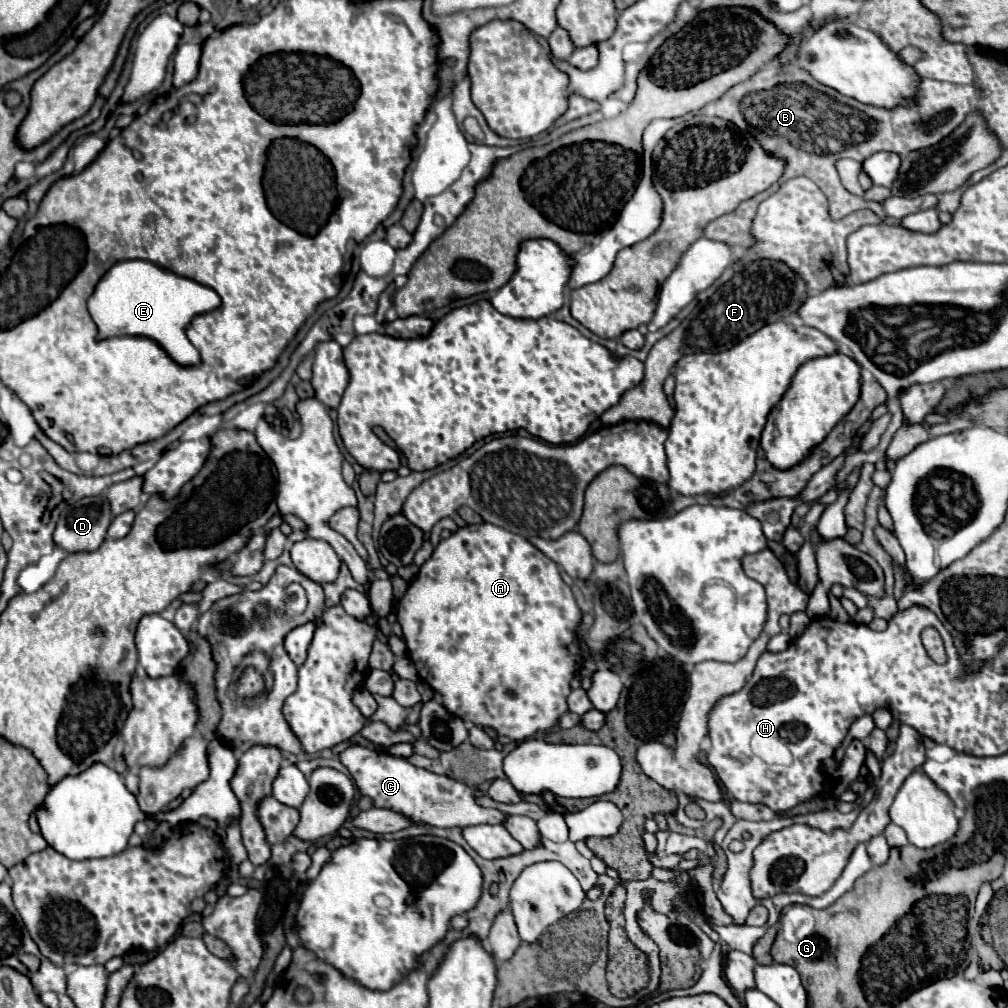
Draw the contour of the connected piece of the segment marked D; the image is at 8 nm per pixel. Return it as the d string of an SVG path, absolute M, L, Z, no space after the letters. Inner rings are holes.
M84 497L66 505L60 513L54 543L72 553L94 551L104 541L112 519L114 515L106 497Z

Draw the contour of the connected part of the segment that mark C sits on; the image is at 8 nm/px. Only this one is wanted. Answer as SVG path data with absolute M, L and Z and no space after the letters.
M350 745L340 755L342 765L352 775L360 795L370 797L374 807L378 809L392 809L394 813L400 813L402 817L412 817L412 823L416 825L432 825L432 827L468 827L468 825L480 825L480 823L504 823L508 817L506 813L498 809L486 809L482 805L476 805L476 799L472 795L472 789L468 785L460 785L460 781L452 781L450 777L436 775L426 769L414 767L404 757L394 757L388 753L378 753L374 749L368 749L364 745Z

